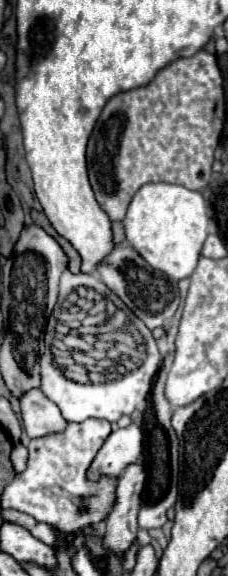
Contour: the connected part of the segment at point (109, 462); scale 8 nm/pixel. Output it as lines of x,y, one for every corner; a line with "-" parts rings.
133,422
127,428
117,428
105,440
103,448
95,456
89,478
99,476
119,476
129,464
137,462
143,450
143,434
141,428

